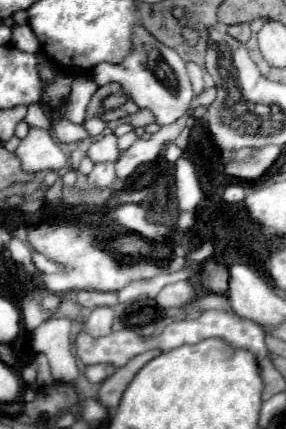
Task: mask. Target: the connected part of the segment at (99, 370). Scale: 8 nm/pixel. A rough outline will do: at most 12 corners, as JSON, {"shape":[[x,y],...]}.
{"shape":[[108,364],[88,366],[84,374],[90,382],[100,384],[116,372]]}

